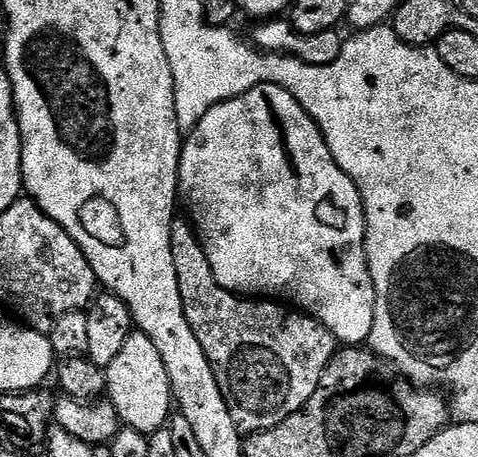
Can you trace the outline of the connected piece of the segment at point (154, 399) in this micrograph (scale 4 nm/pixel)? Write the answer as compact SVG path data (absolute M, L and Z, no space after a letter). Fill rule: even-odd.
M136 330L129 333L127 342L123 342L123 350L119 350L115 362L105 369L105 383L107 399L118 411L124 427L148 434L170 423L169 404L171 408L174 398L167 378L167 366L163 366L163 358L159 358L159 350L155 350L155 342L147 338L147 334Z

